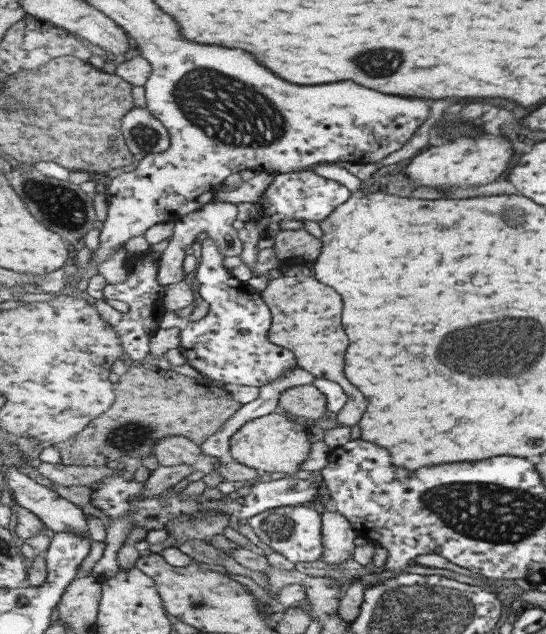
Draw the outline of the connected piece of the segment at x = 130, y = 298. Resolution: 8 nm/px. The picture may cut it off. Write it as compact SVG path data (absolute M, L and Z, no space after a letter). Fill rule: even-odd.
M148 250L128 254L130 257L124 264L125 269L129 272L127 278L121 283L106 284L103 287L103 298L97 299L95 306L99 309L102 317L118 330L129 356L129 364L142 364L142 359L146 359L150 353L152 336L156 335L159 321L166 312L160 308L159 299L166 295L167 287L160 285L159 265ZM110 299L124 301L128 304L129 311L122 313L122 311L113 310L112 305L108 305Z

